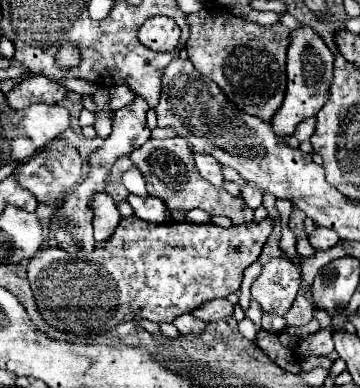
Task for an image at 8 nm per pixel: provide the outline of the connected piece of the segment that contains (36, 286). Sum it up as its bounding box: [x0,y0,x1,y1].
[26,215,274,335]

